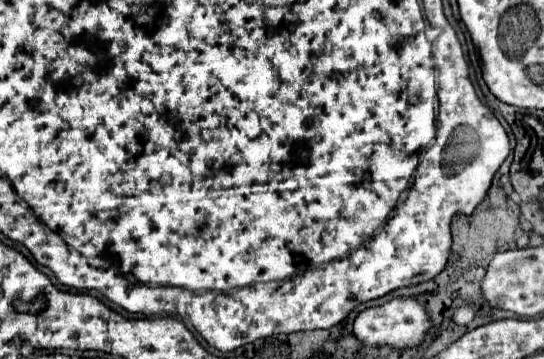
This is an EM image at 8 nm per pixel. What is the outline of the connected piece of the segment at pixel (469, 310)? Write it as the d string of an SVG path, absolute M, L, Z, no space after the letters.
M470 304L460 306L460 308L456 310L456 314L454 314L454 322L456 322L456 324L468 324L472 318L474 318L474 308L472 308Z

